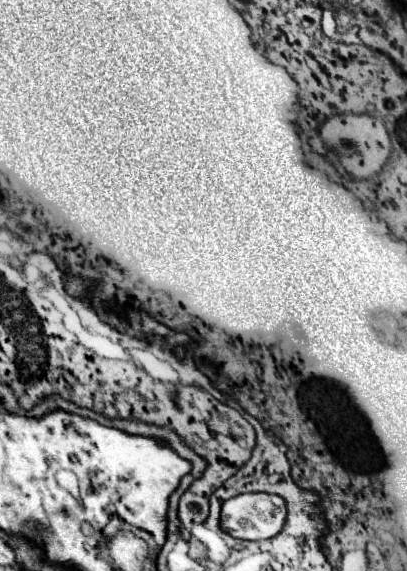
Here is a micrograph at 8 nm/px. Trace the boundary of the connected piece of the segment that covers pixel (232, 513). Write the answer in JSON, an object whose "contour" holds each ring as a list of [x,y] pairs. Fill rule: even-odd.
{"contour":[[[245,493],[231,497],[229,501],[223,503],[221,507],[221,527],[229,535],[237,539],[249,539],[249,541],[259,541],[259,539],[271,539],[281,529],[285,527],[285,517],[287,517],[287,505],[281,497],[269,495],[269,493]]]}

